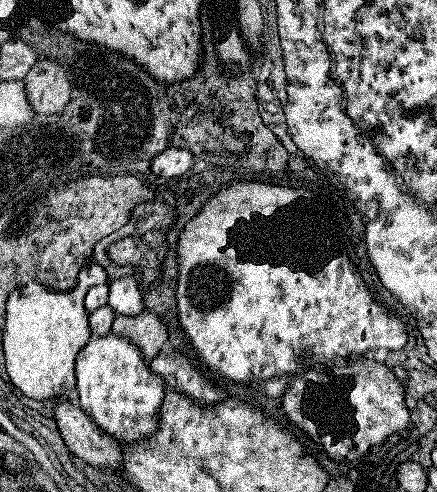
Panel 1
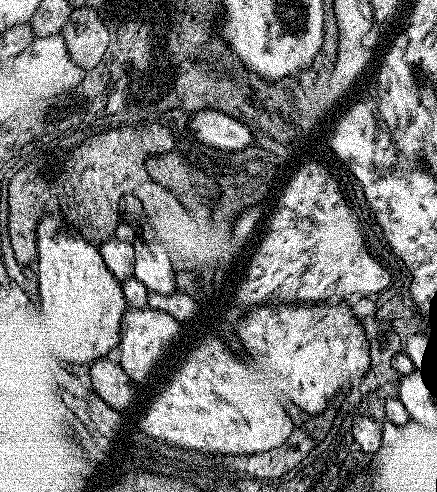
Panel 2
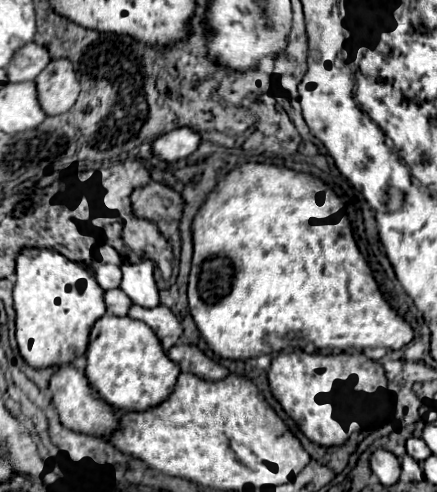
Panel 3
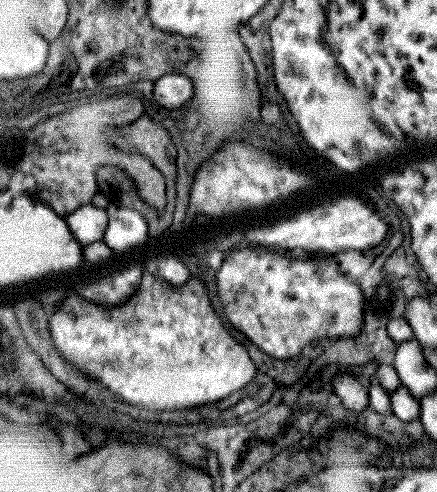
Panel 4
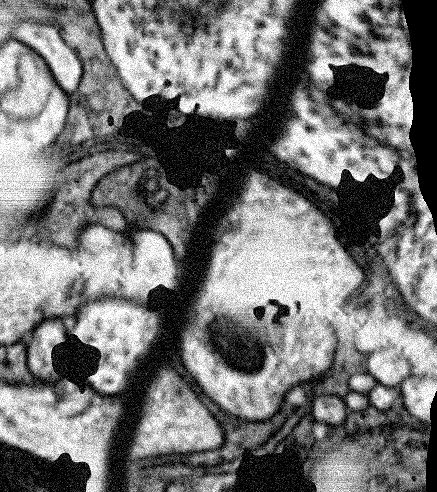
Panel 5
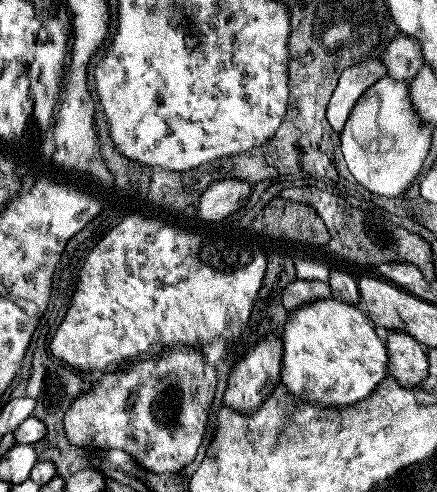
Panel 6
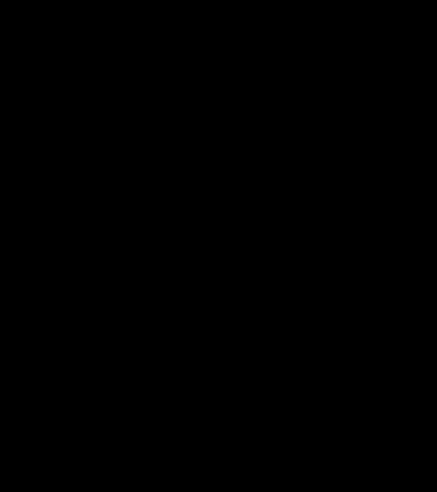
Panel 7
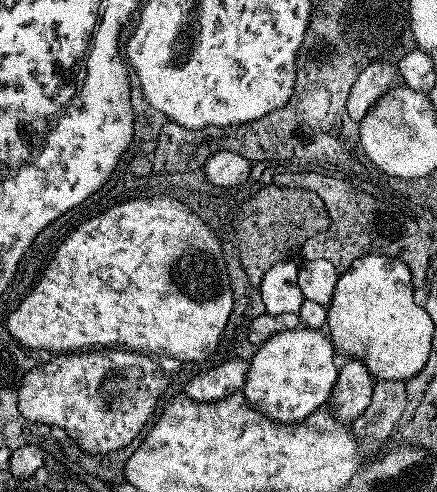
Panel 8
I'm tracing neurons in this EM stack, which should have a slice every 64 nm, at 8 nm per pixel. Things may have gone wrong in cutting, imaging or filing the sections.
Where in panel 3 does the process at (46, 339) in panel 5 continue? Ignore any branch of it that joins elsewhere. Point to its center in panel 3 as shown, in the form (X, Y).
(78, 407)

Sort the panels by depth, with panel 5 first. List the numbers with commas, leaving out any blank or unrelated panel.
5, 6, 8, 4, 2, 3, 1

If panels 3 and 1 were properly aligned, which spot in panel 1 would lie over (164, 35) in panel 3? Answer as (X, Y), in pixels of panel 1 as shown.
(168, 53)

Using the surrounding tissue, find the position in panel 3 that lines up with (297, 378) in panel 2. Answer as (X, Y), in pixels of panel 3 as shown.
(314, 420)

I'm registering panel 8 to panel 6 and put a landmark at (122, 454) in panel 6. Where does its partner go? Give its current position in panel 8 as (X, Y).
(65, 434)

